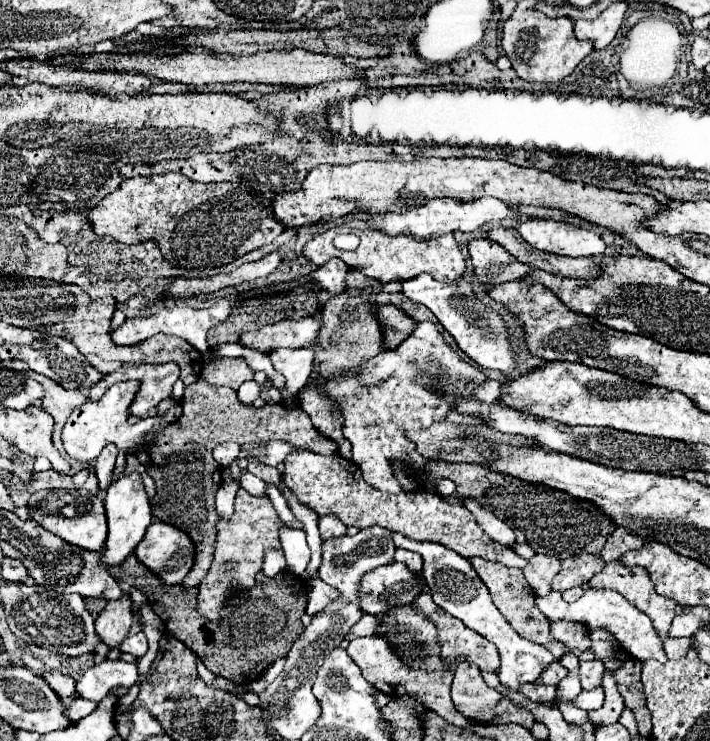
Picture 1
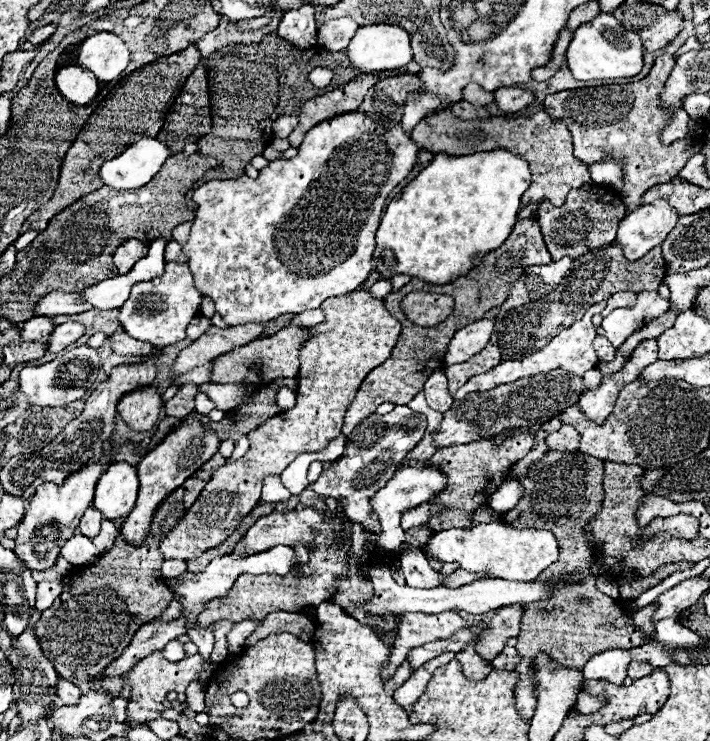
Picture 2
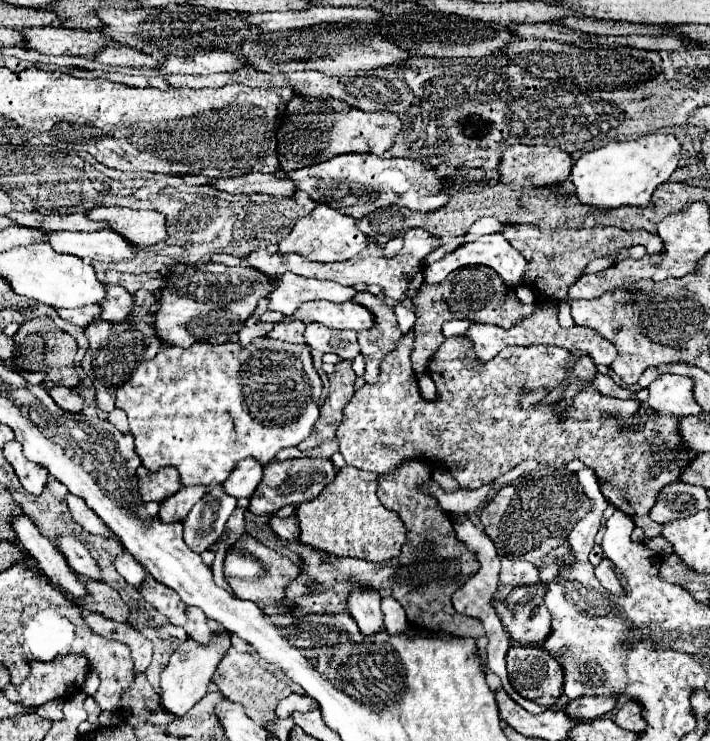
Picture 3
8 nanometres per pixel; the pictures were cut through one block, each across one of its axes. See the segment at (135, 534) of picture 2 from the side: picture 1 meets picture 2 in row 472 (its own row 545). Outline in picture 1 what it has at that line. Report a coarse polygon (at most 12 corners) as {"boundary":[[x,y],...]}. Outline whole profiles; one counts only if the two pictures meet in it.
{"boundary":[[154,520],[134,550],[162,584],[194,564],[192,540]]}

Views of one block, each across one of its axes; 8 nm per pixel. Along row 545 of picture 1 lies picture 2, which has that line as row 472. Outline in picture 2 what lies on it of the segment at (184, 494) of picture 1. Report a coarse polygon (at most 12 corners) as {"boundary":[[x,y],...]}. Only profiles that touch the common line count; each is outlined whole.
{"boundary":[[216,452],[154,512],[62,578],[34,624],[60,676],[92,680],[166,610],[160,540],[228,458]]}

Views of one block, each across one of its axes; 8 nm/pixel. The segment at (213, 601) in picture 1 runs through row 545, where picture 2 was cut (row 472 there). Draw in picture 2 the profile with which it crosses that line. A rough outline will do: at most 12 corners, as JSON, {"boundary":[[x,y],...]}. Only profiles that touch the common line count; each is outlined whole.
{"boundary":[[358,288],[324,300],[300,348],[296,406],[250,430],[162,538],[222,544],[266,476],[342,434],[402,322]]}

